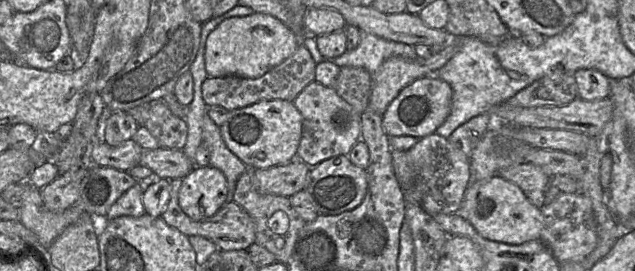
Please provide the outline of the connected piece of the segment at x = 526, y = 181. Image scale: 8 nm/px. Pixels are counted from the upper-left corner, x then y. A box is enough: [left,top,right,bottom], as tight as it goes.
[498,162,551,208]

